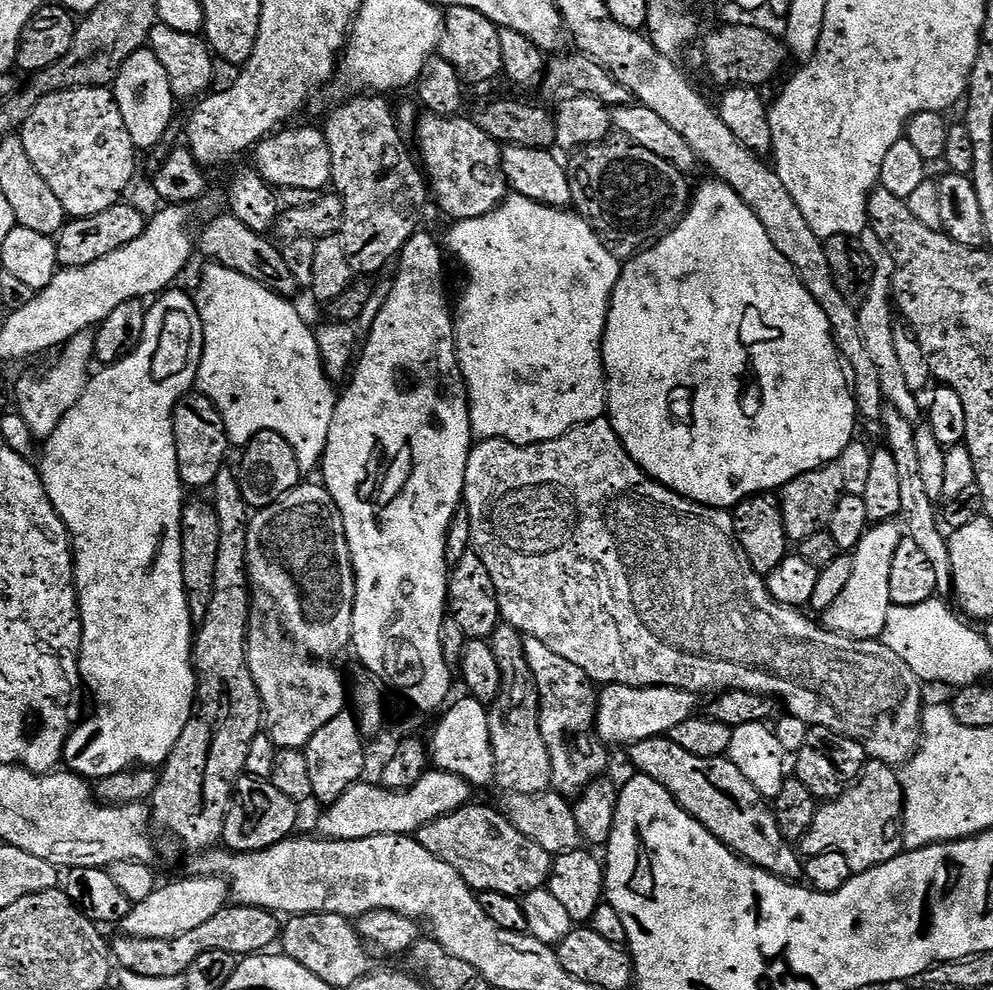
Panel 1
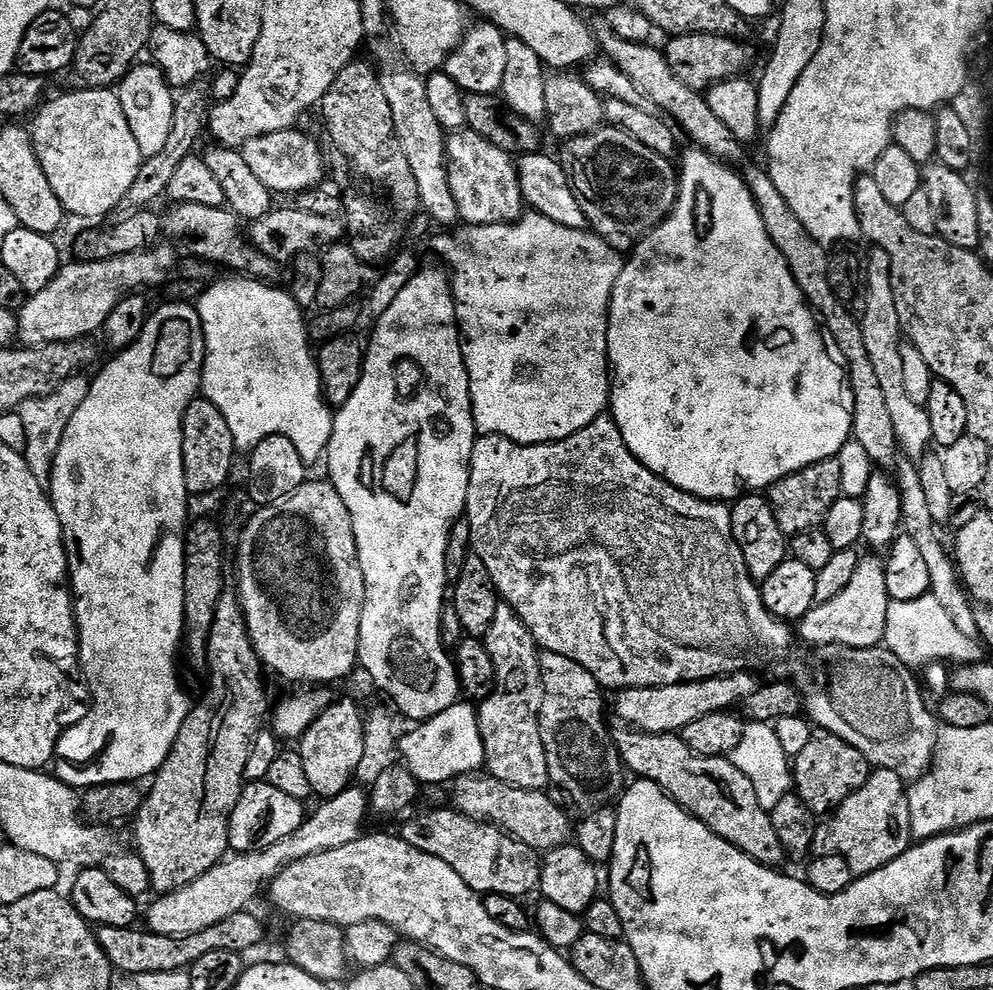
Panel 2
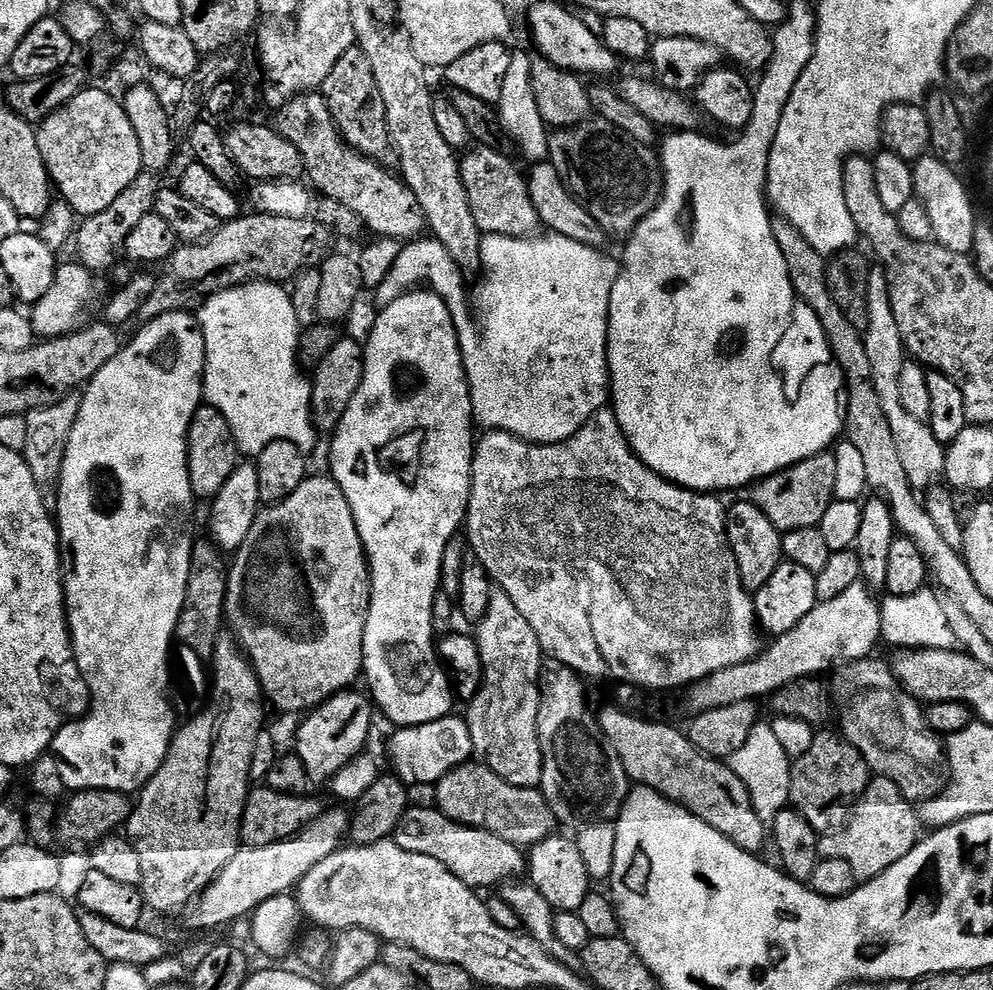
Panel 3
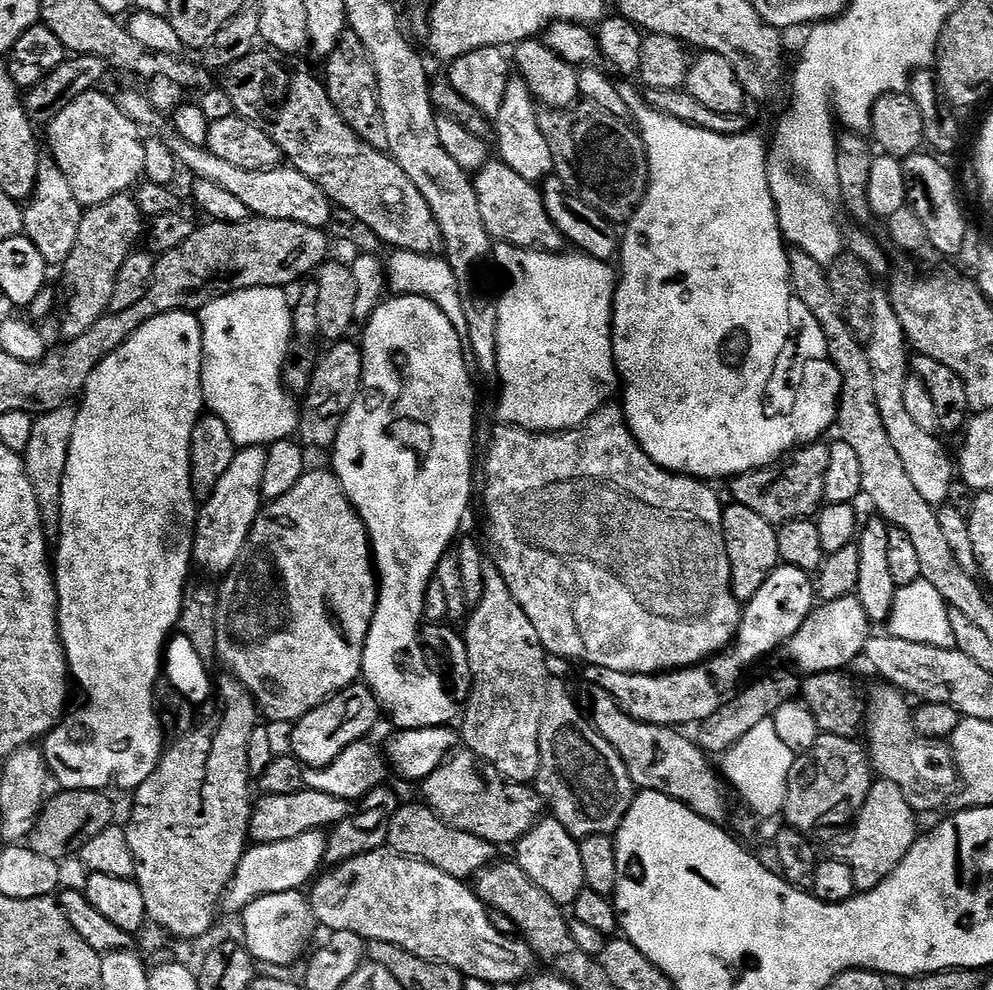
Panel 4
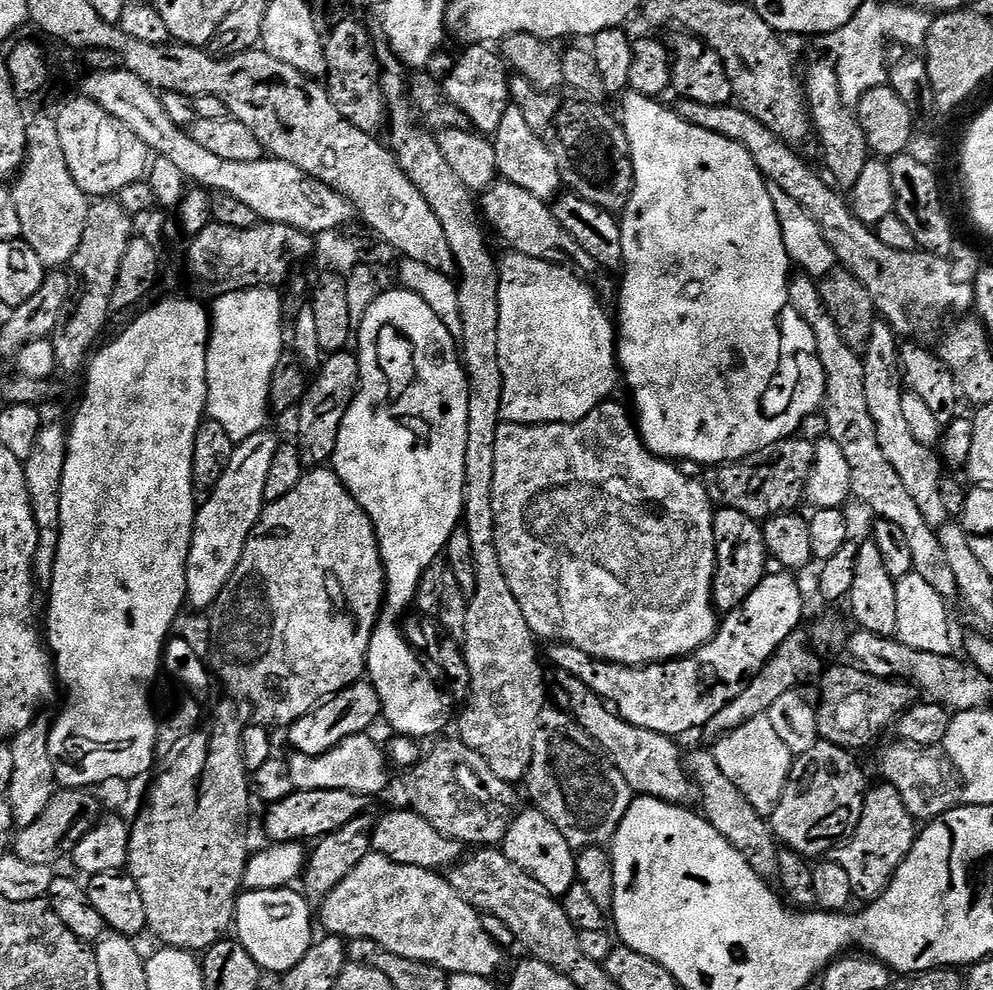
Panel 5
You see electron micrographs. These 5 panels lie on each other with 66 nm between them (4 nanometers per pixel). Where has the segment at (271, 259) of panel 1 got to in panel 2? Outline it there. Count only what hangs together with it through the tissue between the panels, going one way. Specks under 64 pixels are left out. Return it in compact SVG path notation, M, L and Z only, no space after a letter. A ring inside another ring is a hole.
M172 204L169 207L167 216L163 217L162 228L165 233L168 232L177 240L175 243L188 251L189 257L197 260L203 260L213 266L225 264L228 268L233 268L233 273L243 274L245 277L253 280L262 280L266 284L273 286L279 285L280 272L282 266L277 260L266 258L253 246L251 239L240 227L242 221L231 208L225 206L222 208L211 208L210 206L190 206L189 204Z

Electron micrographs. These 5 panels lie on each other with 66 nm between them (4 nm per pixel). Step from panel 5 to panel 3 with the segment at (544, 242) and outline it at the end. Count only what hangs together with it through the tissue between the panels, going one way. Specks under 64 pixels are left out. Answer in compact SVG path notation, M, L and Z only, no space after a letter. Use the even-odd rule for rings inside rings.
M472 146L459 157L460 177L481 233L490 236L531 237L541 227L534 202L530 202L527 179L509 157L492 148Z

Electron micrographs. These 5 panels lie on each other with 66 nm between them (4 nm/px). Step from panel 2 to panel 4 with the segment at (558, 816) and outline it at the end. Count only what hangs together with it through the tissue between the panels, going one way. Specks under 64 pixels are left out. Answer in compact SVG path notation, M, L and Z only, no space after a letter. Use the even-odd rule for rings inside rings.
M467 750L457 751L445 760L444 765L438 770L434 770L434 774L430 774L422 781L423 803L427 804L438 818L442 818L449 828L457 828L466 834L474 834L474 838L482 838L497 846L515 845L516 841L521 840L538 823L546 805L540 799L535 787L513 784L503 778L488 780L488 776L490 777L490 769L483 760L479 760L477 756L473 756Z

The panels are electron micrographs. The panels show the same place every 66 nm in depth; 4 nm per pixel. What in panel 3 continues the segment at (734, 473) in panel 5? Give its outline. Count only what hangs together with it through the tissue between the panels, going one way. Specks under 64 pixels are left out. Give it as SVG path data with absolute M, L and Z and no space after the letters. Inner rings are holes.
M831 451L820 452L817 456L806 458L786 470L774 473L764 480L758 480L751 485L750 502L774 522L774 526L781 534L790 530L806 530L819 528L822 514L826 514L834 494L834 481L836 473L836 457Z

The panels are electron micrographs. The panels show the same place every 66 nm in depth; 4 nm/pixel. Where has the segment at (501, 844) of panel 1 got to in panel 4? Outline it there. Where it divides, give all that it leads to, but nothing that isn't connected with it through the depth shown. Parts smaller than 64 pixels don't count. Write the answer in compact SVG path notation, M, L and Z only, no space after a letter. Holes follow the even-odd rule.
M423 802L417 804L401 803L400 809L394 814L394 818L387 826L388 842L387 847L396 852L399 856L408 856L411 860L421 860L430 866L440 868L446 874L465 882L471 881L476 873L487 868L489 864L497 859L497 845L486 842L482 838L474 838L474 834L466 834L457 828L449 828L442 818L438 818L436 813Z

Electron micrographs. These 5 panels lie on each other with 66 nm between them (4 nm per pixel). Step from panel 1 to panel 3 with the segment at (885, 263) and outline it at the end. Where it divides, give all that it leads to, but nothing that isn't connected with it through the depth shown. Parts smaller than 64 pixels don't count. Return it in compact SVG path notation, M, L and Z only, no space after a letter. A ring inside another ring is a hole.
M873 266L870 270L870 282L868 283L868 326L862 332L864 345L866 346L866 358L870 358L870 370L874 390L878 390L878 402L882 402L882 414L886 414L886 422L890 422L890 434L894 434L894 446L898 450L898 458L902 461L902 467L906 470L906 478L912 483L913 489L927 490L937 483L944 474L945 445L934 438L930 426L923 420L913 418L902 406L902 397L898 381L902 378L902 366L906 359L902 334L898 334L898 322L894 318L894 306L890 306L890 290L888 279L883 267Z

